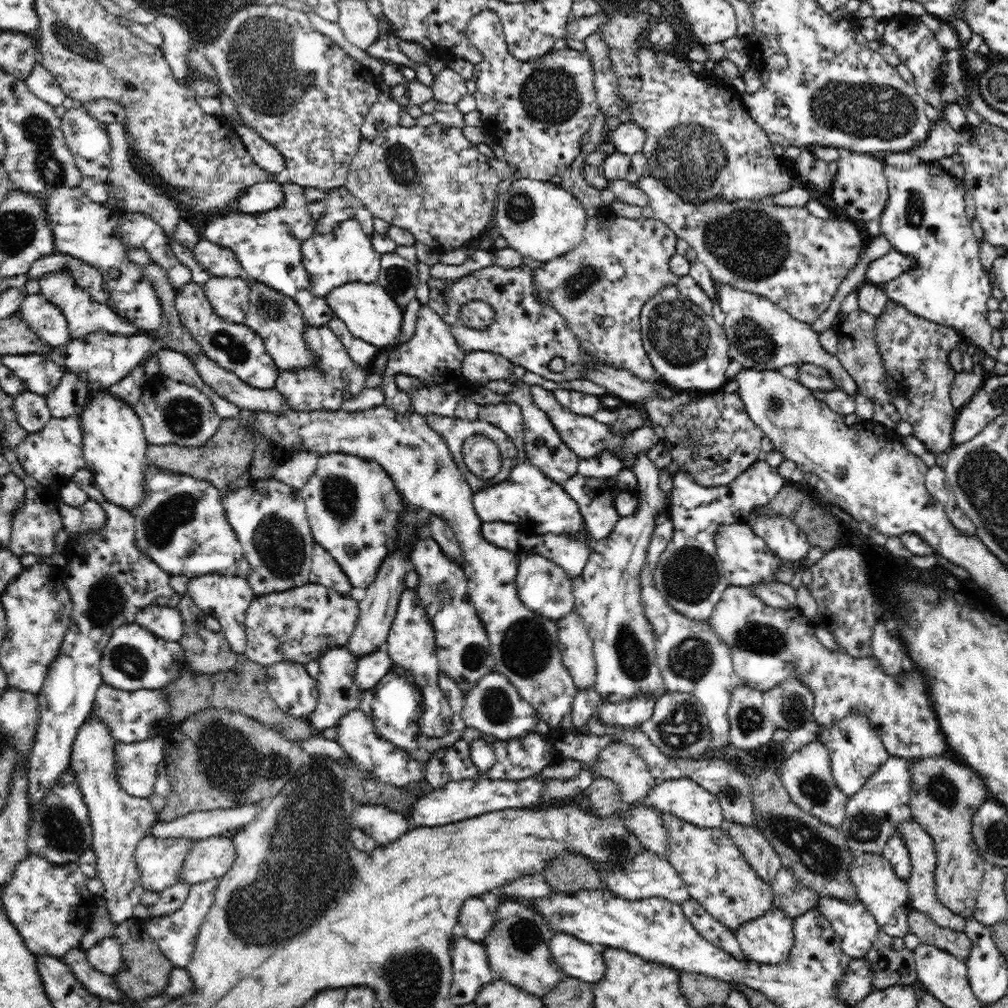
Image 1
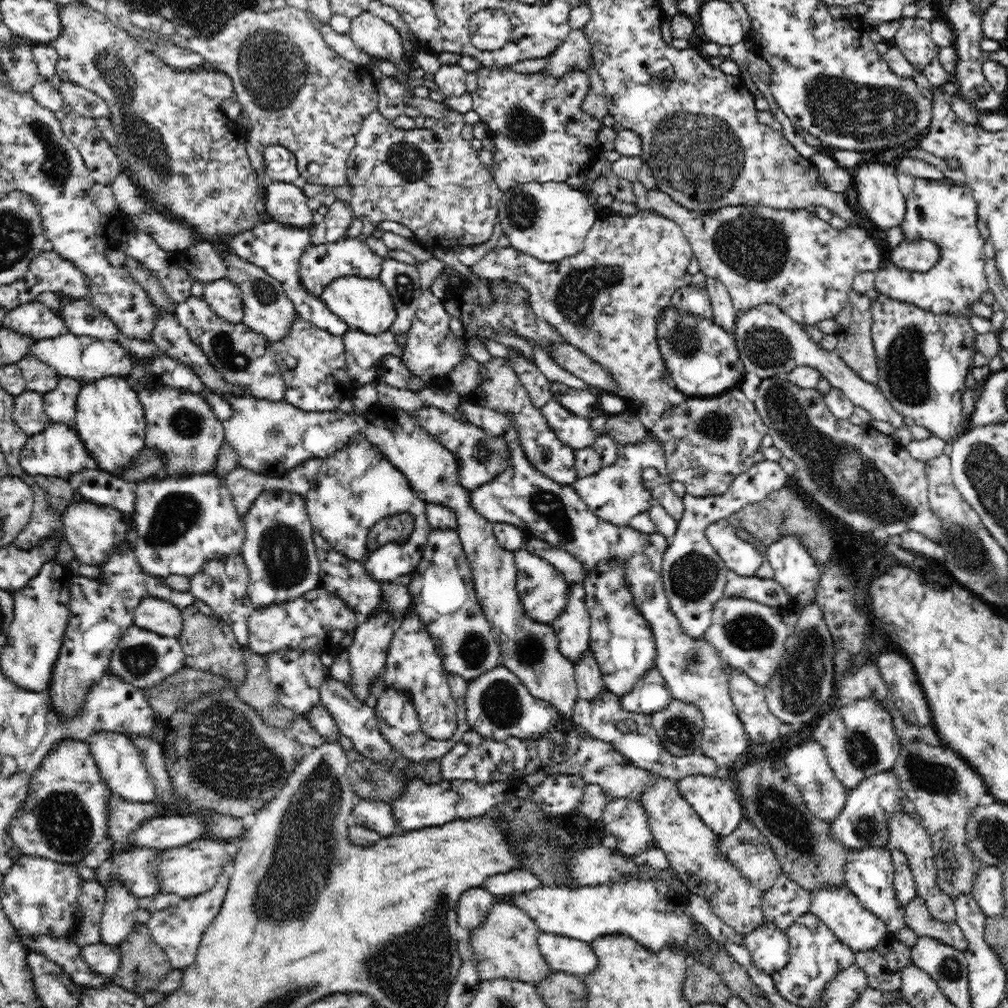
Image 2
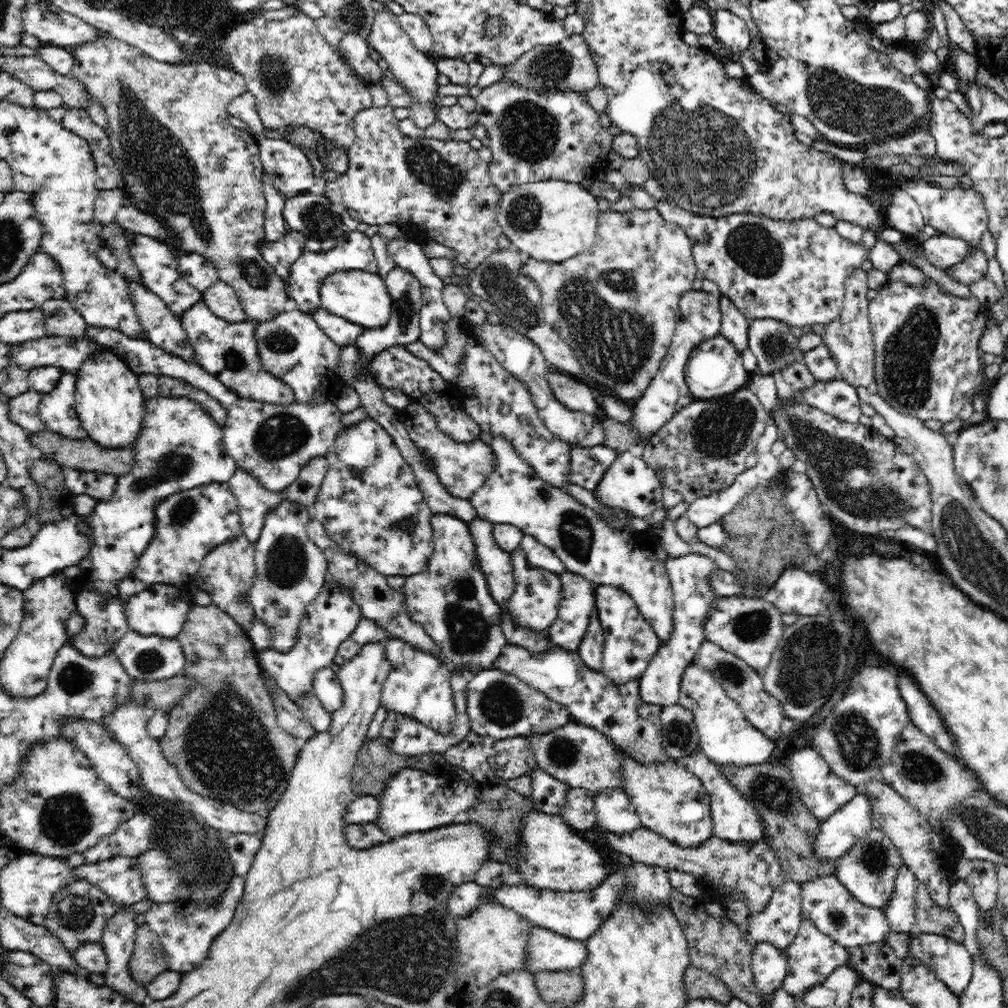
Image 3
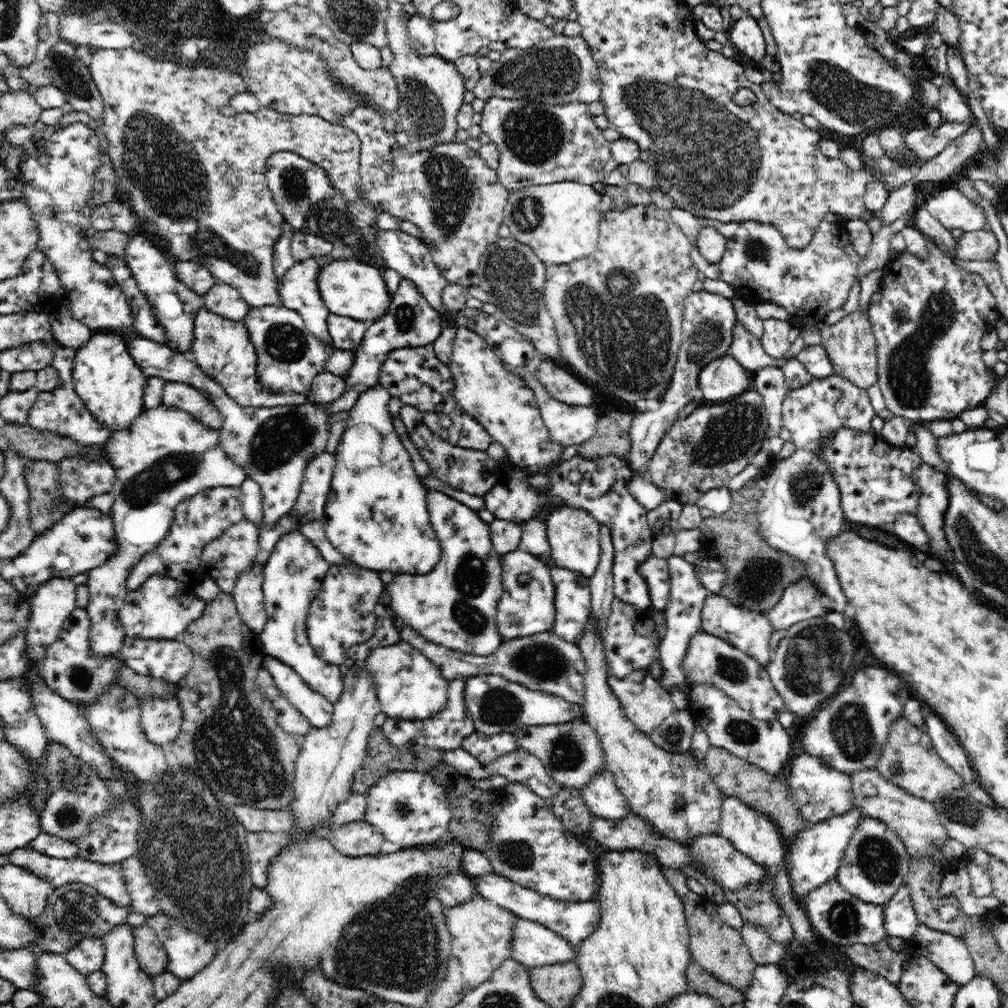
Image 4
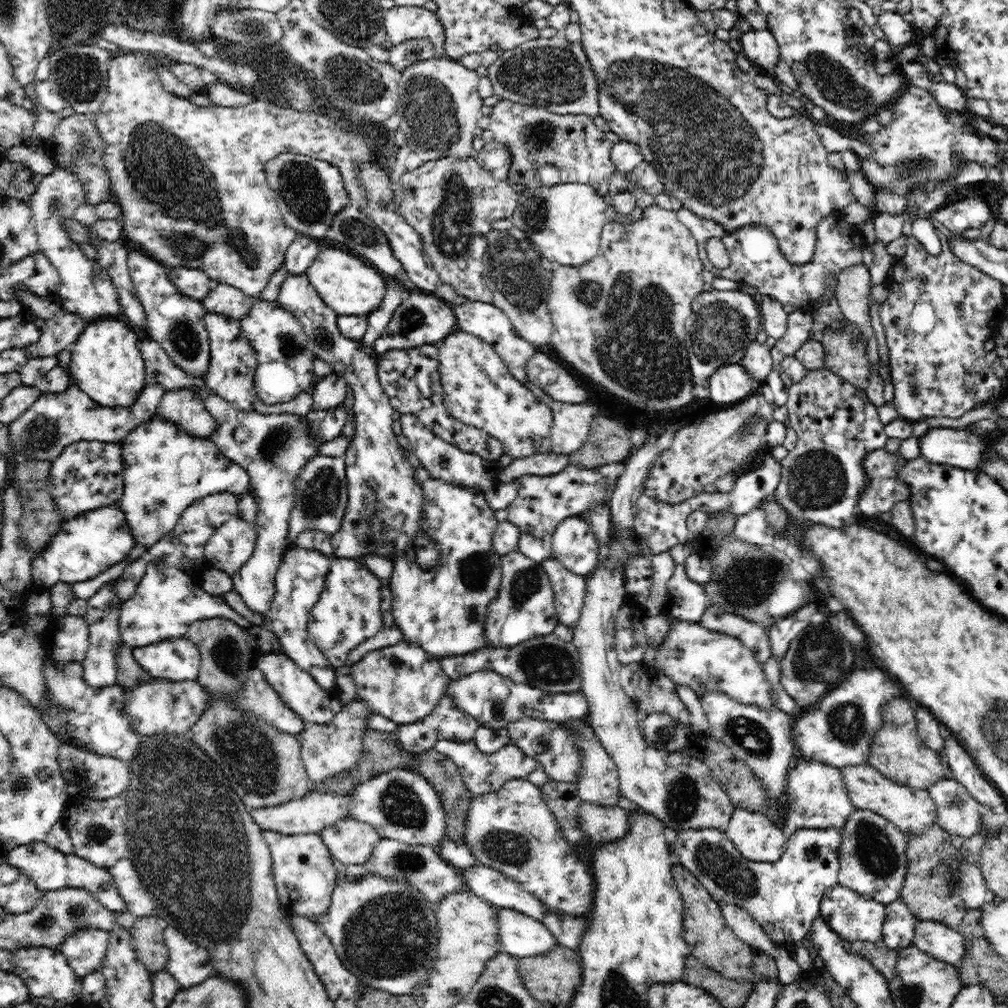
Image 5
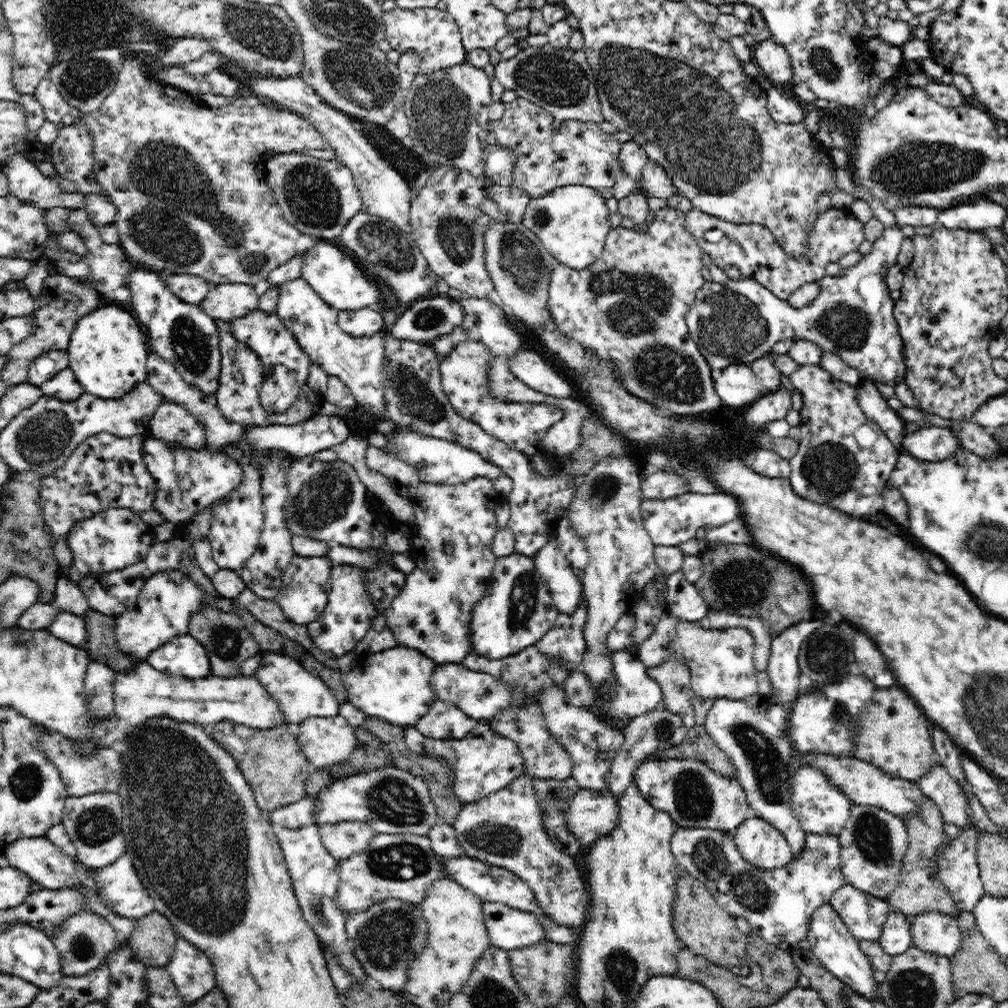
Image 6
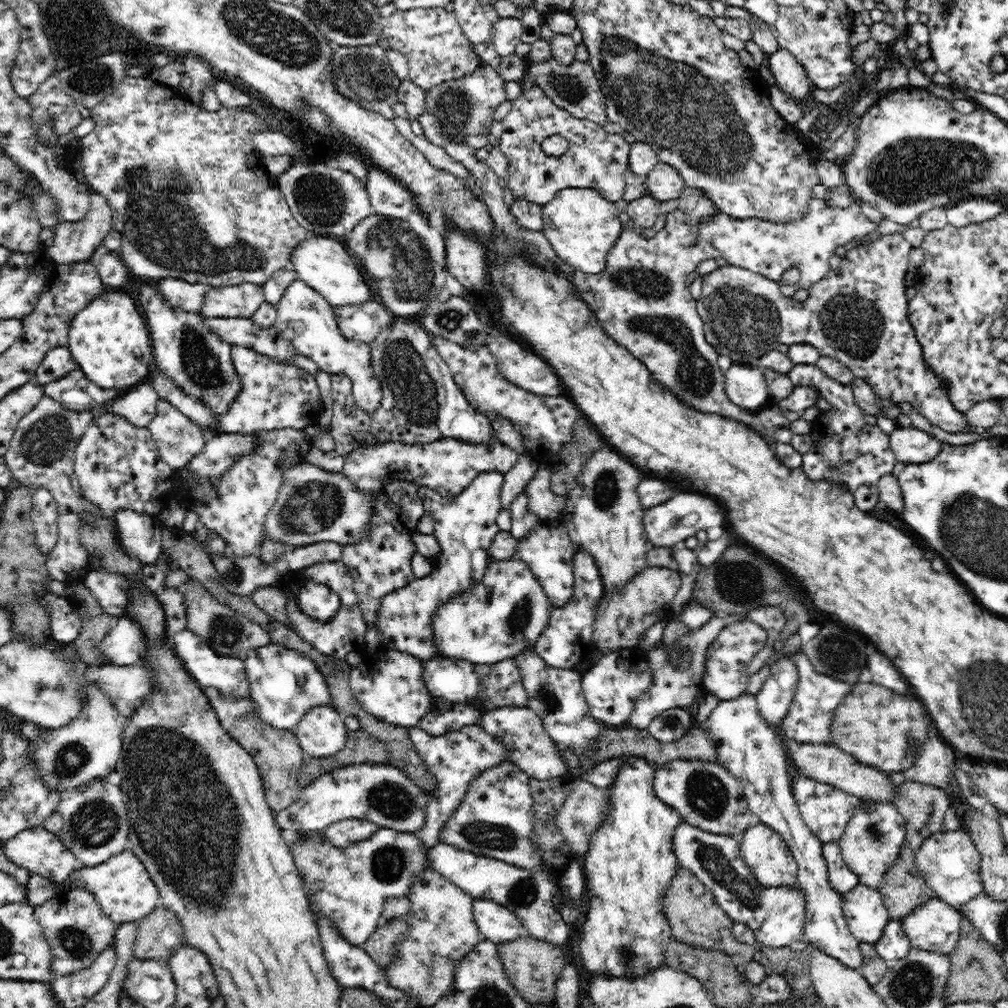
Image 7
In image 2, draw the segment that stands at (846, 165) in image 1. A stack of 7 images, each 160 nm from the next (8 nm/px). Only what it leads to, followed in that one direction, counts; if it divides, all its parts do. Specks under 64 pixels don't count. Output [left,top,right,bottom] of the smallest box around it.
[851,160,908,231]

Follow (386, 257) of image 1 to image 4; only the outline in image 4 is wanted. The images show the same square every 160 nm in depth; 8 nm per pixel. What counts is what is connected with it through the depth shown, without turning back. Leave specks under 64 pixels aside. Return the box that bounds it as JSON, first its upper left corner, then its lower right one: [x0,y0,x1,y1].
[328,279,443,414]

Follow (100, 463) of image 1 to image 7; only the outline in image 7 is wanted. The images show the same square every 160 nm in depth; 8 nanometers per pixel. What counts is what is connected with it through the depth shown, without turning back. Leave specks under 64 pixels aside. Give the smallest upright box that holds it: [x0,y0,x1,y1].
[67,290,153,392]

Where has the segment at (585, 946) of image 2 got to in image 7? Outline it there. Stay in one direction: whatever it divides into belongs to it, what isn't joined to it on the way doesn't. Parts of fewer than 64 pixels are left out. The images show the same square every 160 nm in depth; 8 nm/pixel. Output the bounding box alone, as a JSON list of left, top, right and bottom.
[473,899,528,945]

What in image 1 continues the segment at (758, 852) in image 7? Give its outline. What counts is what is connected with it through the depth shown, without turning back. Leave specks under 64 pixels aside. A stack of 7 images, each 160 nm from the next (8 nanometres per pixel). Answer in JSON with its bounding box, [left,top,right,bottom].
[636,778,726,829]

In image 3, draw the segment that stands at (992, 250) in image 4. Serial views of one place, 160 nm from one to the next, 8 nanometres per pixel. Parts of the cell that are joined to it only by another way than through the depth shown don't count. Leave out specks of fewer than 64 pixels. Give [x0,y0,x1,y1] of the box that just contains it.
[919,234,973,268]

